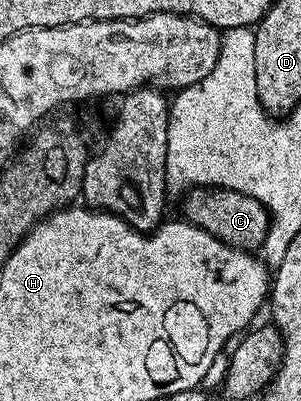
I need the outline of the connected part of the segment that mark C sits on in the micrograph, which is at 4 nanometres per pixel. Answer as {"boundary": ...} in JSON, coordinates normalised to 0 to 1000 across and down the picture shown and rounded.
{"boundary":[[[641,466],[608,496],[608,544],[648,566],[668,566],[684,581],[724,591],[724,601],[787,616],[797,626],[850,631],[874,618],[897,539],[870,501],[748,466]]]}

